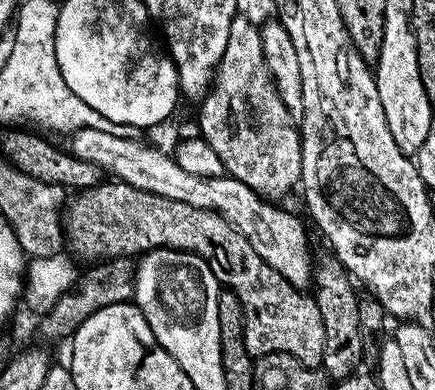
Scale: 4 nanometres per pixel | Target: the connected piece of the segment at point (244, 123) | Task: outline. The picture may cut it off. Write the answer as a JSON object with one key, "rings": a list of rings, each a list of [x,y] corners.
{"rings":[[[241,17],[230,25],[230,37],[226,41],[226,53],[216,66],[216,78],[203,99],[199,100],[200,131],[203,140],[221,158],[225,172],[232,178],[250,185],[261,193],[288,191],[300,181],[302,153],[300,152],[300,129],[297,120],[286,109],[282,97],[266,65],[266,53],[262,49],[260,27]]]}

